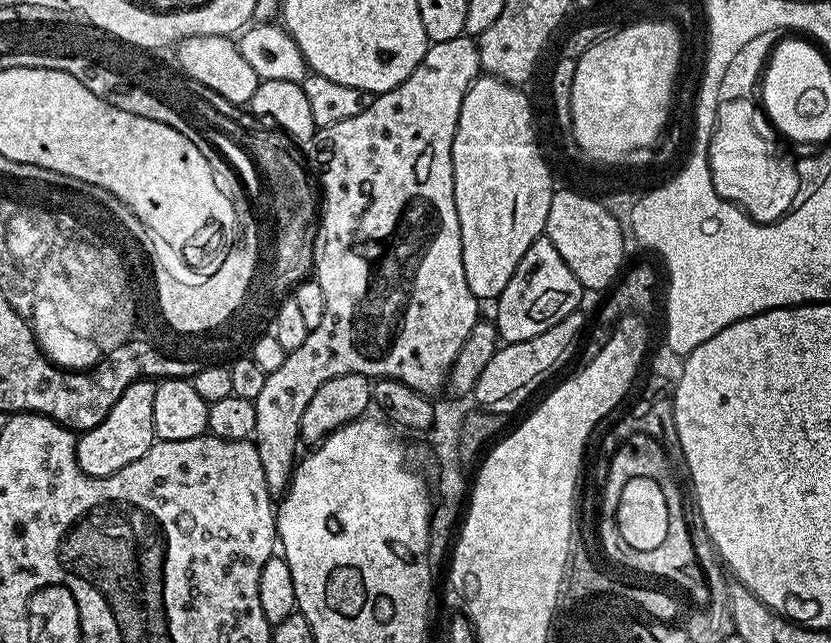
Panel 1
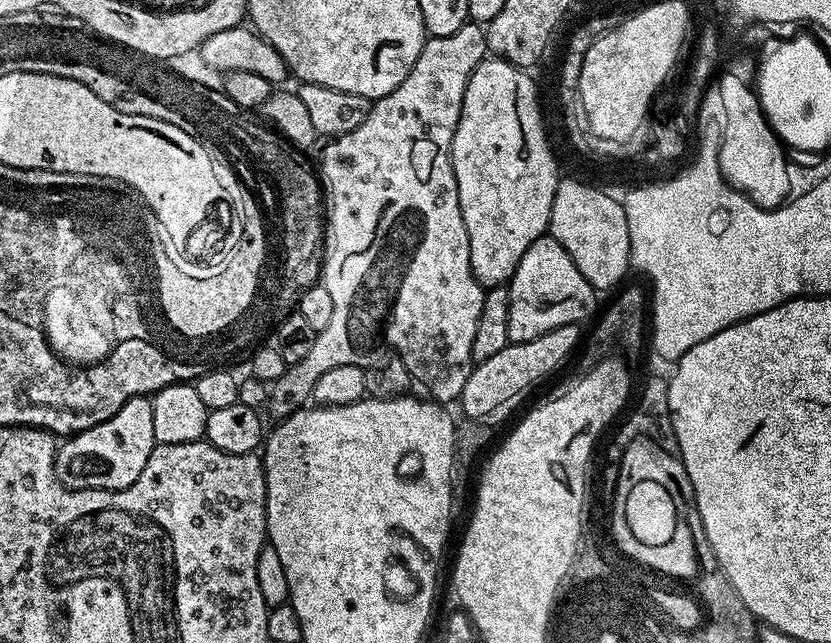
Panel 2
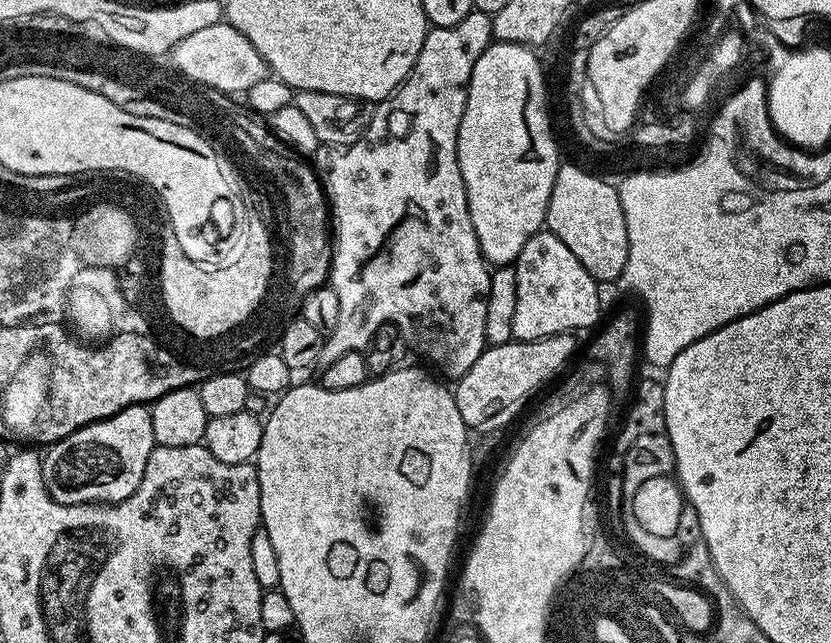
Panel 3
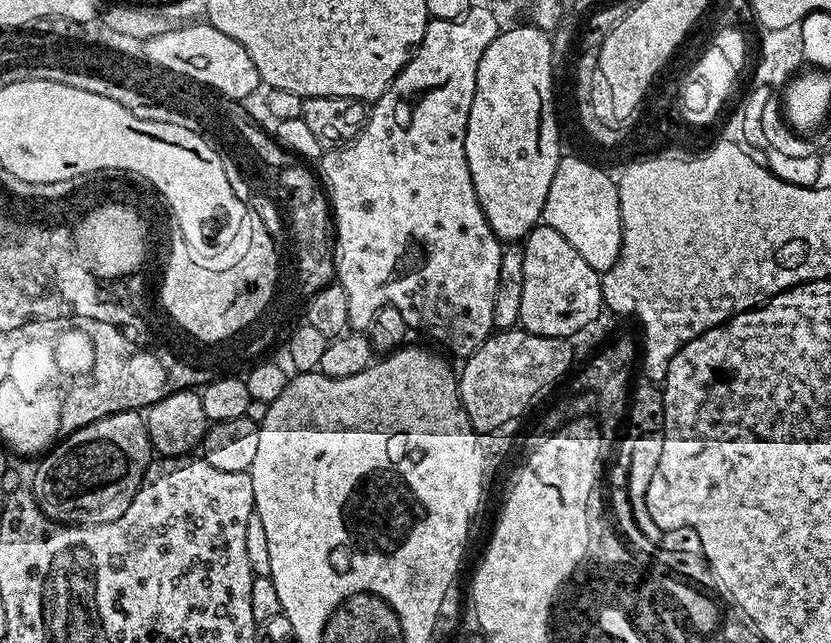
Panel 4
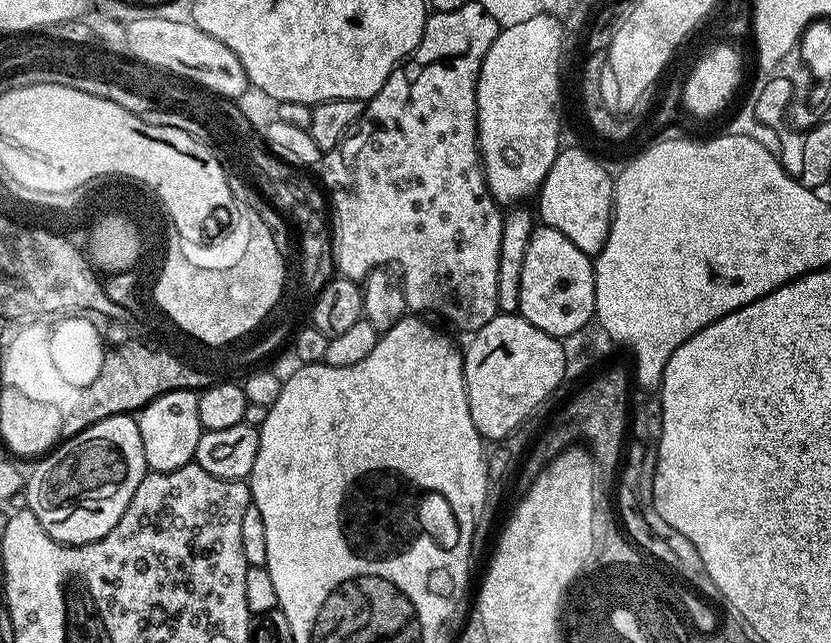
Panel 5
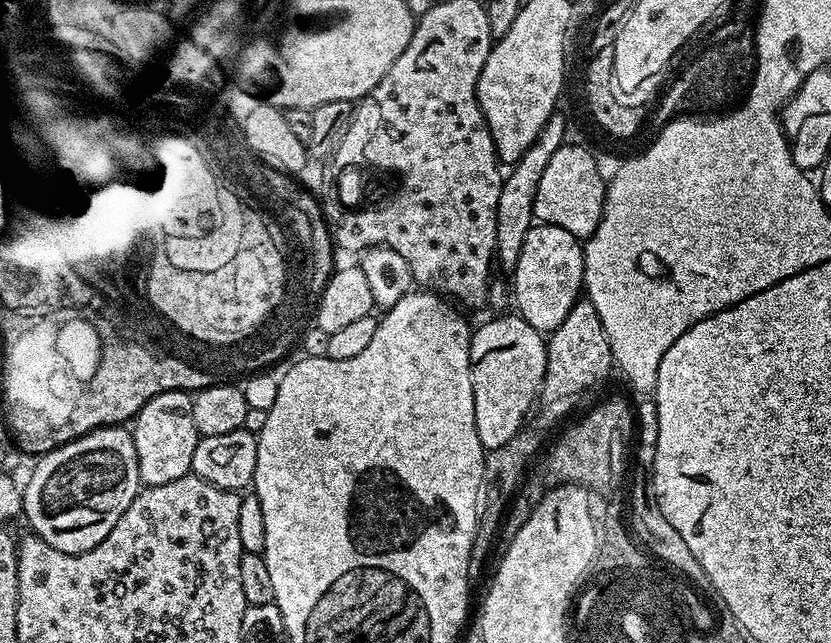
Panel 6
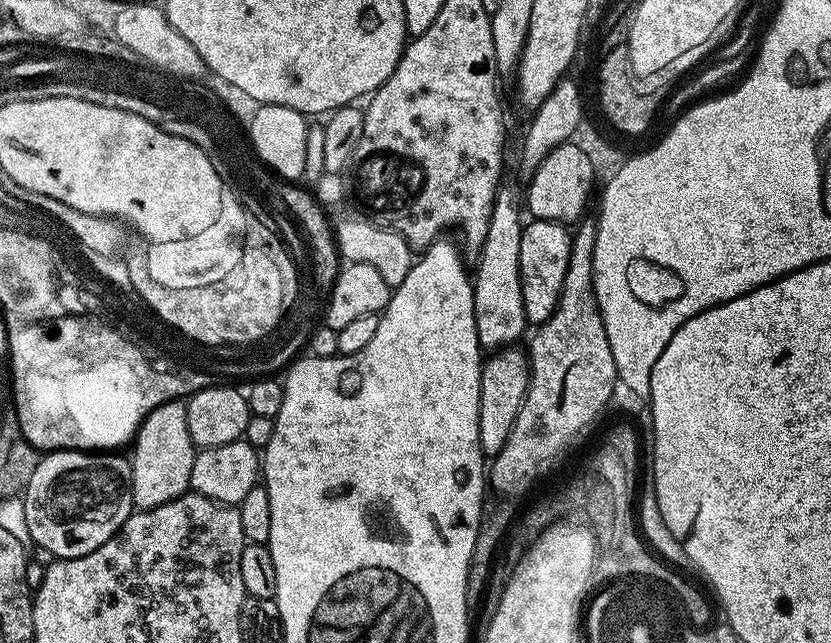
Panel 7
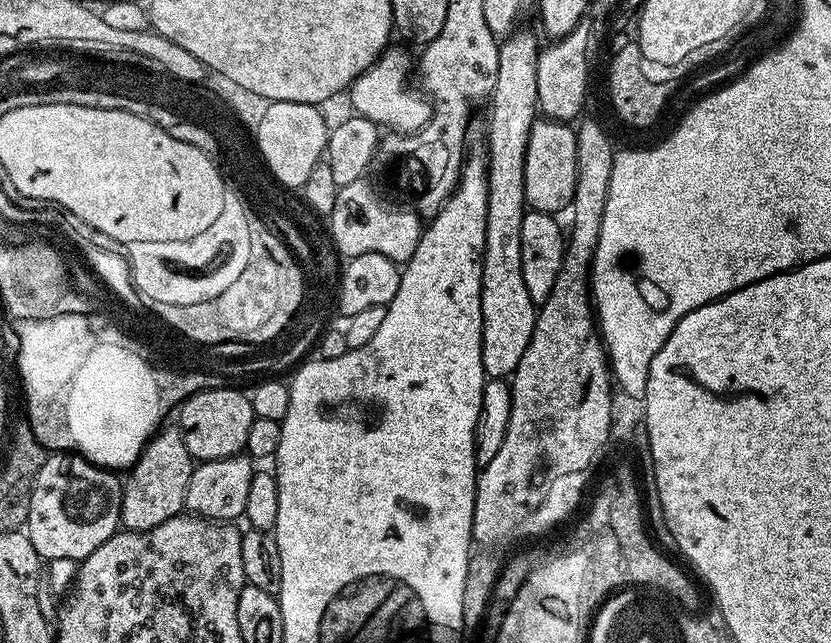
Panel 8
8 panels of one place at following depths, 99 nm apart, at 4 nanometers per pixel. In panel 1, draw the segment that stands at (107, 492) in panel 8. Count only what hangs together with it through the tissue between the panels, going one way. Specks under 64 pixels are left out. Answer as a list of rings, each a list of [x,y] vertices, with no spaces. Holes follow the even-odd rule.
[[[139,380],[131,384],[114,402],[110,414],[98,426],[87,429],[76,441],[76,461],[80,469],[87,476],[109,476],[122,466],[130,466],[154,442],[154,394],[156,393],[156,384],[151,380]]]

